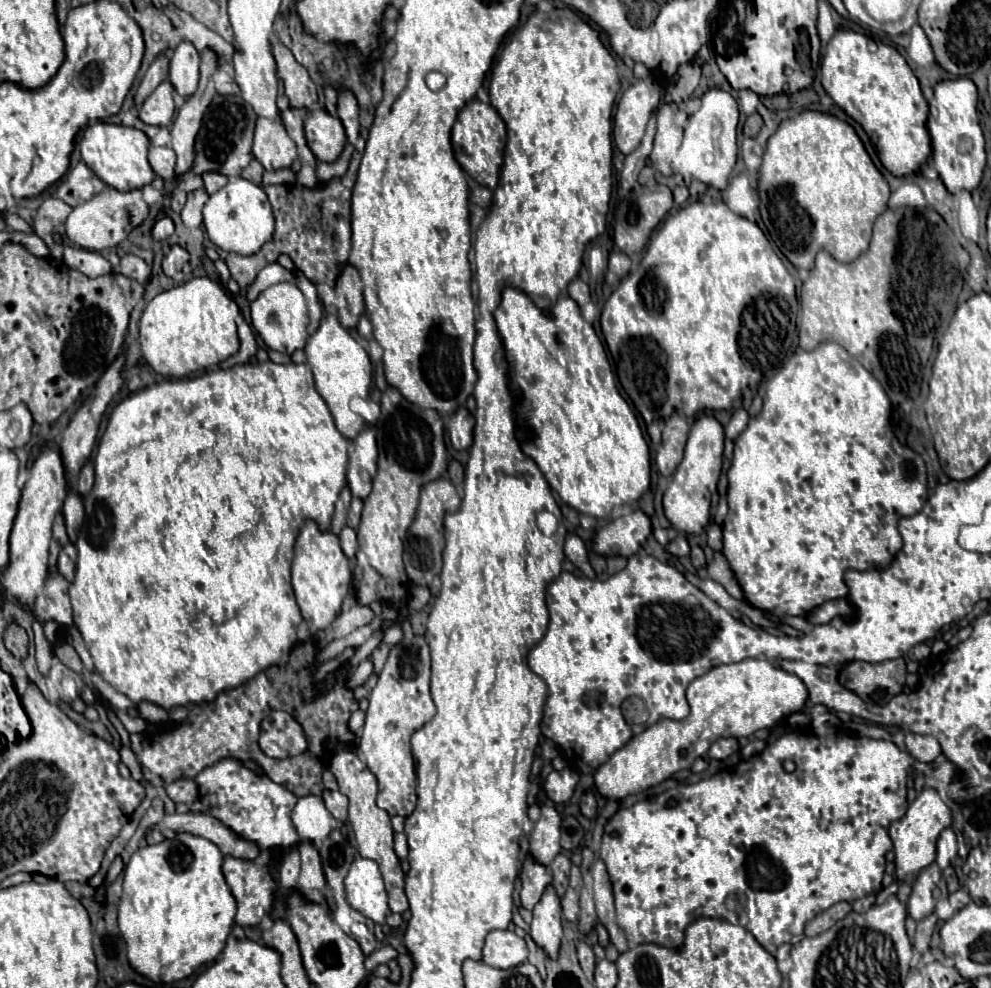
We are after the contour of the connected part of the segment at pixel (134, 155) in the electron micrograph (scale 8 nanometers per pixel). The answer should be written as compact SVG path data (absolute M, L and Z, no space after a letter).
M97 122L83 130L79 138L79 150L83 150L83 162L109 186L117 190L137 190L153 182L155 172L149 166L147 150L149 150L149 138L145 132L137 128L127 128L119 124L107 124Z

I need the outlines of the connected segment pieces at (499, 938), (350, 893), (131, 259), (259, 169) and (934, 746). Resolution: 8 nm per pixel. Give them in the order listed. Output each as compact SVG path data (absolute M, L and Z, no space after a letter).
M495 930L485 938L483 962L501 970L509 970L527 962L529 950L523 938L519 938L513 930Z
M361 856L355 858L345 878L345 892L347 892L347 902L355 910L359 910L377 924L385 922L389 906L377 862Z
M125 254L125 256L121 258L119 272L121 272L123 276L127 276L127 278L133 278L133 280L141 282L141 284L149 282L149 278L151 278L151 270L149 270L149 266L145 264L145 260L141 260L139 256L133 256L133 254Z
M253 158L251 160L251 164L241 172L241 176L245 178L245 180L249 180L249 182L253 182L253 184L261 184L261 176L263 176L263 166Z
M905 734L907 750L921 762L933 762L939 756L939 742L933 736L919 736L919 734Z

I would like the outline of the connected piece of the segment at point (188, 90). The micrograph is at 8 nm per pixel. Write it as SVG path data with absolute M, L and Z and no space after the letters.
M181 42L175 48L169 64L169 82L175 86L179 96L189 98L197 90L199 66L201 56L195 50L195 46L191 42Z

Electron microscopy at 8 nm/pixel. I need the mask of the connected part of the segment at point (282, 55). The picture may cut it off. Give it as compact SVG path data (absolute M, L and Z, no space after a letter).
M283 44L273 46L273 56L277 64L277 74L283 80L285 94L289 98L291 108L313 108L319 100L315 82L309 78L307 70L293 58L291 50Z

